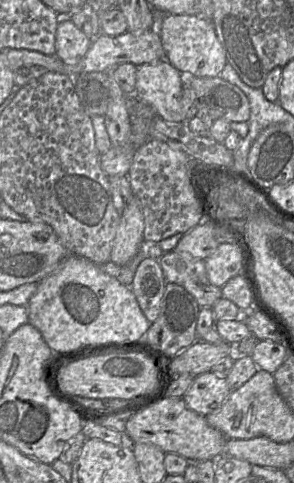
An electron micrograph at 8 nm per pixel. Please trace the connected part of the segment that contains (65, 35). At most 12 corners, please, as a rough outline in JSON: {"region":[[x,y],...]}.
{"region":[[69,17],[55,35],[56,56],[65,64],[85,56],[92,40]]}

